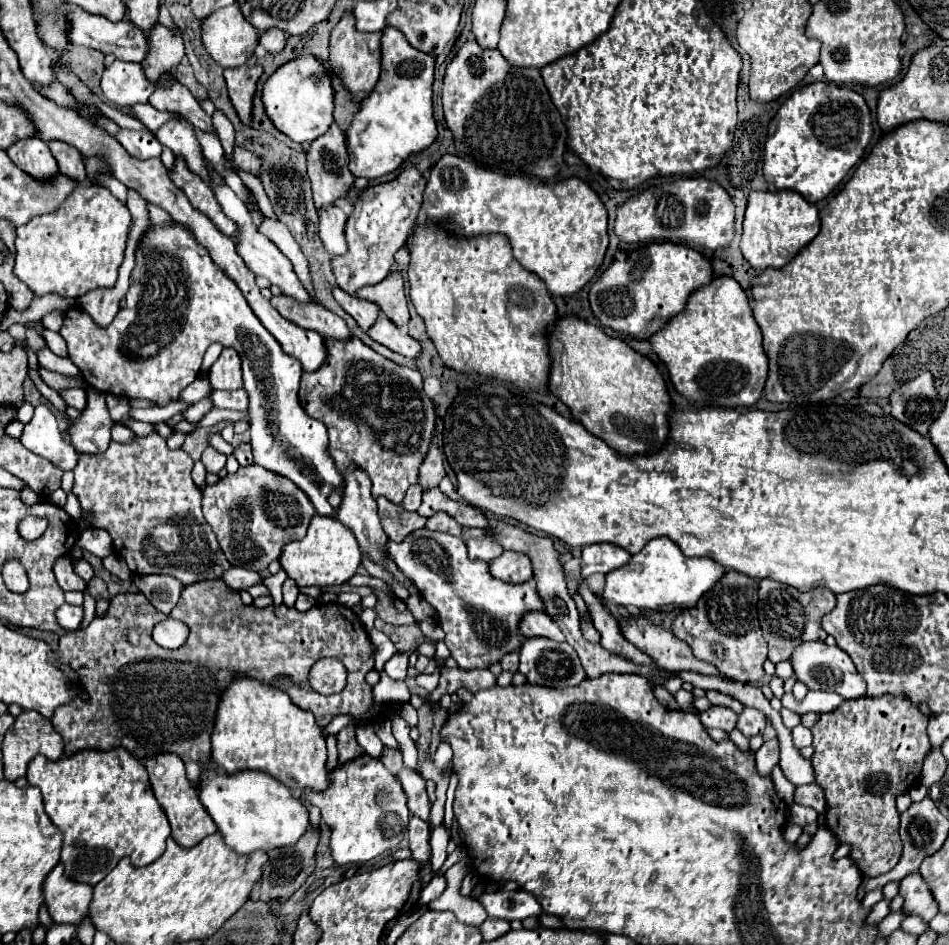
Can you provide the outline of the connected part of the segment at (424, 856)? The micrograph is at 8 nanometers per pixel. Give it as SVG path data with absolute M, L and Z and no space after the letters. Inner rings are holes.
M411 817L409 821L409 849L413 859L425 867L431 861L430 830L427 823L419 817Z

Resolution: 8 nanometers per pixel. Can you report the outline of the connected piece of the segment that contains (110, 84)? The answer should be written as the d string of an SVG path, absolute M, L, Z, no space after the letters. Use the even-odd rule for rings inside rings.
M119 59L109 65L101 77L101 91L105 99L115 103L117 107L147 103L149 95L155 91L157 85L159 81L155 85L147 83L139 63L125 63Z

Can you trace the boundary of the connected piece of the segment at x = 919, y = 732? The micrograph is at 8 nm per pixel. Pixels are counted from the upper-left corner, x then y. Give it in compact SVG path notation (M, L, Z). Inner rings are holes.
M883 695L879 699L859 697L845 701L839 709L823 713L813 733L813 757L811 765L815 769L815 783L825 791L827 813L825 825L839 839L839 843L849 845L849 857L855 861L857 869L865 877L877 877L891 871L901 857L901 839L899 839L899 813L895 809L895 799L907 789L921 783L923 759L931 749L927 737L927 717L907 699L893 695Z

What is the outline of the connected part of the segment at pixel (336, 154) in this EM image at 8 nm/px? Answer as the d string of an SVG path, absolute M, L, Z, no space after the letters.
M333 123L325 135L317 137L309 145L309 151L307 151L307 175L311 179L315 209L323 209L327 205L335 205L339 199L347 197L347 193L353 189L355 175L349 171L347 165L349 165L349 153L347 153L347 145L345 145L345 135Z

